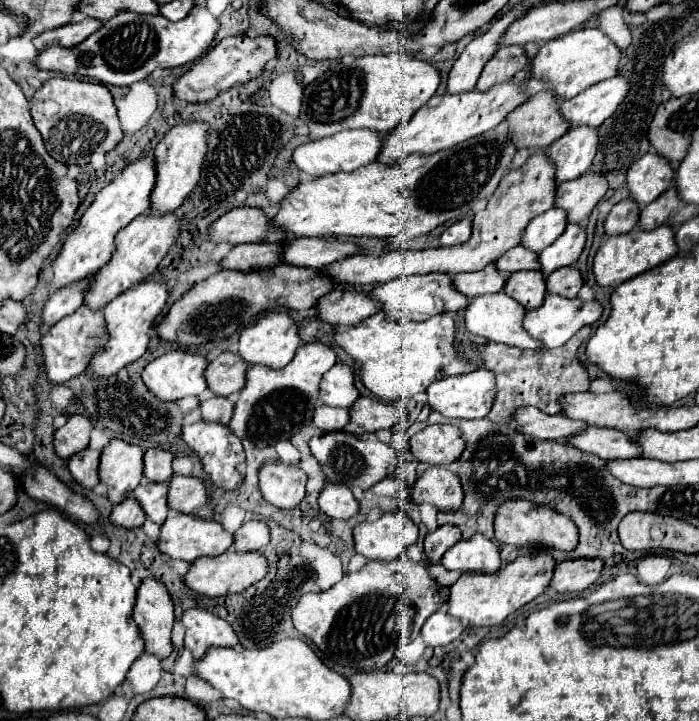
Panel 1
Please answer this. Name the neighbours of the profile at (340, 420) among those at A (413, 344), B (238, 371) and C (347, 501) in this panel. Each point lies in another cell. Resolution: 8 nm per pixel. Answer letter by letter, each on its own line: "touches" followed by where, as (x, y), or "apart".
A: apart
B: apart
C: apart

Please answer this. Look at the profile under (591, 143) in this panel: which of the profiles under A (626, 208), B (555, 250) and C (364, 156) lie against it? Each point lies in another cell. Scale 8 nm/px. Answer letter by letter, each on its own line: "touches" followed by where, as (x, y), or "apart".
A: apart
B: apart
C: apart

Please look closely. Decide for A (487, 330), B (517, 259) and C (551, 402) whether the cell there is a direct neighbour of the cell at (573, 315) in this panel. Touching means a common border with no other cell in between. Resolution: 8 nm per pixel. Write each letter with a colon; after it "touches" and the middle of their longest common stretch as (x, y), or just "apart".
A: touches (529, 333)
B: apart
C: touches (567, 341)

